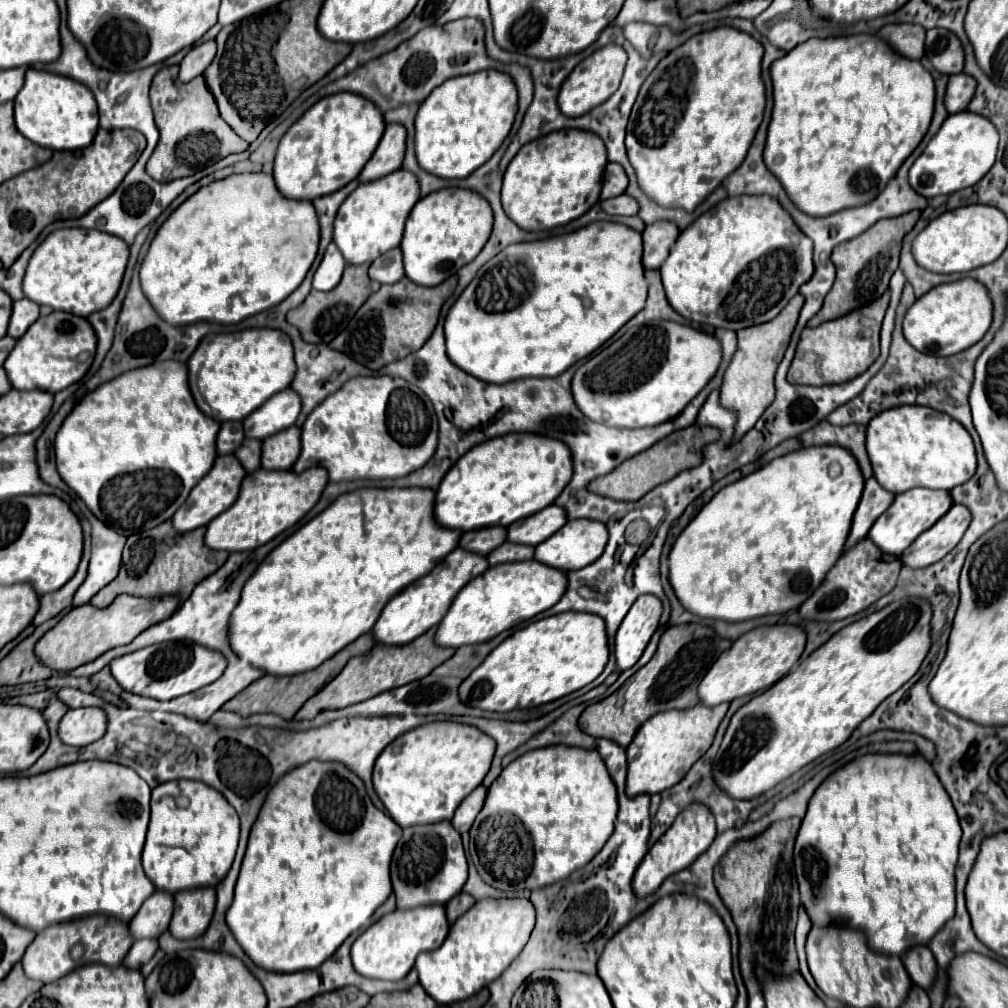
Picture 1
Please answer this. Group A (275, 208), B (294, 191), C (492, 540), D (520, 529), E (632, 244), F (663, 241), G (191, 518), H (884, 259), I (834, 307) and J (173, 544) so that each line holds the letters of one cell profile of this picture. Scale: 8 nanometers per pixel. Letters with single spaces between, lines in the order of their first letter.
A
B
C
D
E
F
G
H I
J

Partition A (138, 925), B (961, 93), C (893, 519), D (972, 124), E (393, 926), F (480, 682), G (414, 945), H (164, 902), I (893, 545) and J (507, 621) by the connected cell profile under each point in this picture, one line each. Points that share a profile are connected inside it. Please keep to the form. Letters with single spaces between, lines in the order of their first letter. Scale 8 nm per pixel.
A H
B
C I
D
E G
F
J

